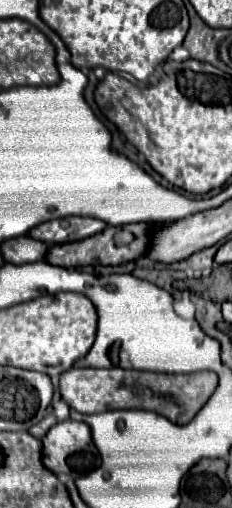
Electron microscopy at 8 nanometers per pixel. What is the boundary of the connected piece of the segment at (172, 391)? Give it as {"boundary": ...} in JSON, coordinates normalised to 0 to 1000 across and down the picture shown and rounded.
{"boundary":[[[302,724],[259,740],[250,768],[302,803],[353,815],[422,815],[457,807],[647,807],[716,819],[750,835],[810,835],[888,787],[931,768],[922,732],[845,736],[672,736],[672,732],[586,732],[534,724]]]}

